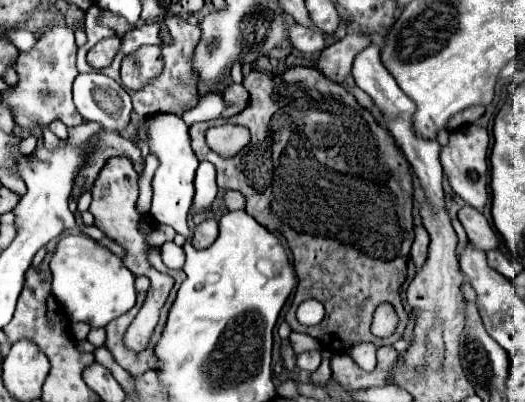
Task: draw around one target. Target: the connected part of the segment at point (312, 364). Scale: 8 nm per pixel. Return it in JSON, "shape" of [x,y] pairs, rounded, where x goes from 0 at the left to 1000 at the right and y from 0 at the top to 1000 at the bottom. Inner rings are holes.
{"shape":[[[577,876],[566,886],[566,910],[585,925],[600,925],[611,905],[611,876]]]}

